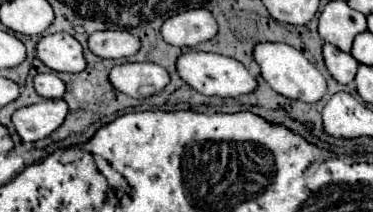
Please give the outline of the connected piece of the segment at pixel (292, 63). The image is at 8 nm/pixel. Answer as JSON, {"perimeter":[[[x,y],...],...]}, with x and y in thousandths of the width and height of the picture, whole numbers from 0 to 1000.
{"perimeter":[[[689,203],[678,222],[678,278],[694,307],[700,363],[716,382],[716,401],[759,458],[802,467],[818,486],[845,486],[877,429],[877,392],[866,354],[845,325],[845,307],[802,231],[769,203]]]}

